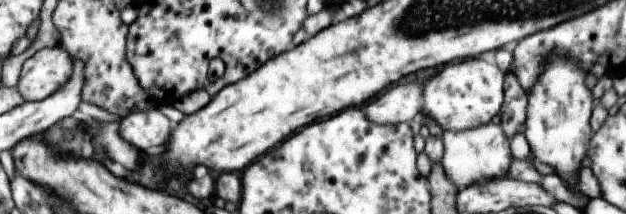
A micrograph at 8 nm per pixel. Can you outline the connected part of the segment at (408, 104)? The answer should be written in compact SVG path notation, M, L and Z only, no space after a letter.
M419 82L395 83L385 94L377 96L363 108L363 114L377 126L407 123L421 110Z

